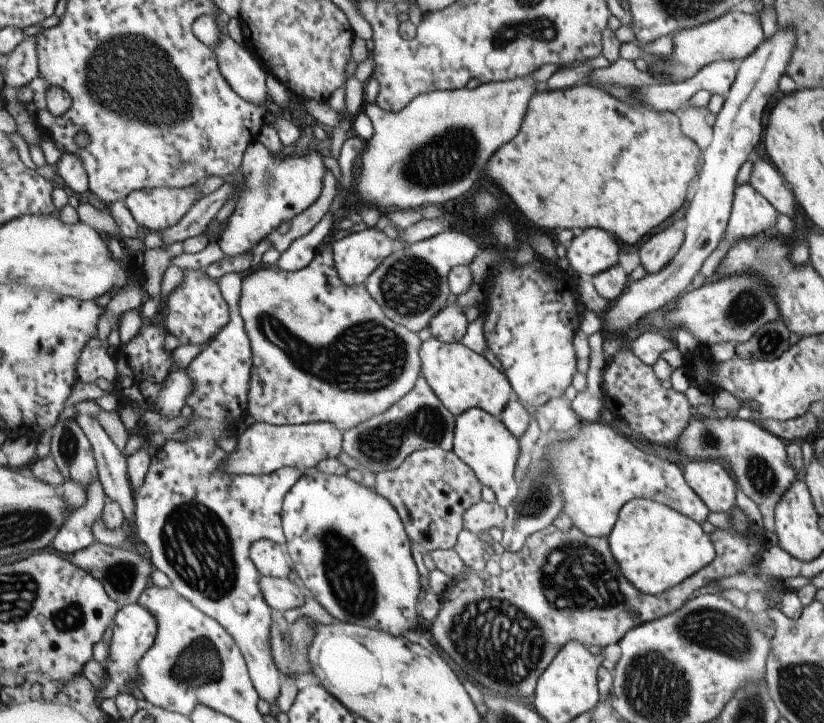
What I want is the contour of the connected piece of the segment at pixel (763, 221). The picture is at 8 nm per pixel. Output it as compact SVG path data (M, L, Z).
M748 182L741 185L735 185L732 192L732 207L730 215L724 230L724 235L713 249L713 252L707 256L701 268L698 270L706 278L716 272L718 262L727 252L729 247L736 245L741 239L767 233L768 235L775 233L775 215L778 212L759 194Z

